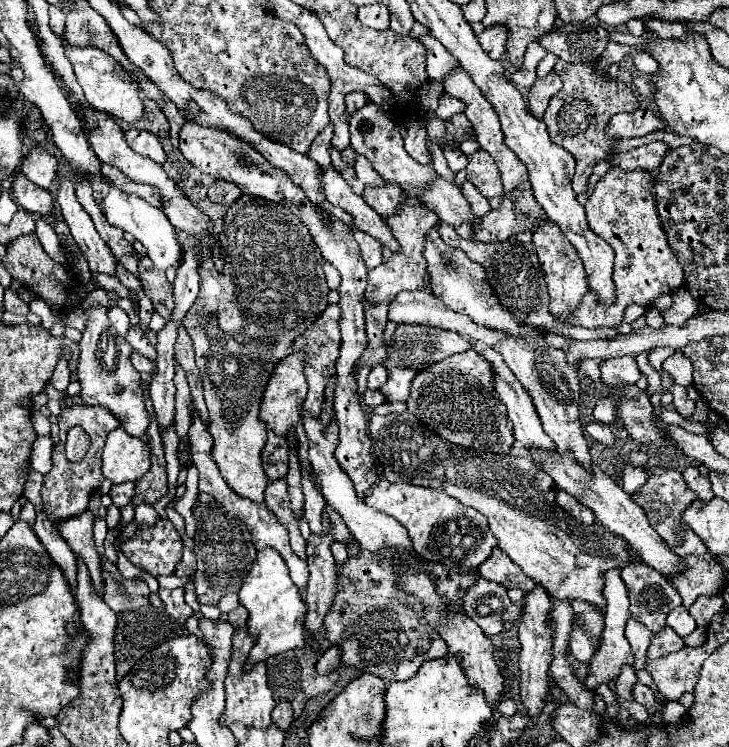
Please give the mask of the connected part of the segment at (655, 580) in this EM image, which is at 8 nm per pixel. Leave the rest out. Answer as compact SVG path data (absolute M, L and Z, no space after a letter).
M628 564L620 578L628 588L630 616L642 622L652 634L658 634L666 626L666 616L680 606L680 596L664 580L660 572L646 564Z

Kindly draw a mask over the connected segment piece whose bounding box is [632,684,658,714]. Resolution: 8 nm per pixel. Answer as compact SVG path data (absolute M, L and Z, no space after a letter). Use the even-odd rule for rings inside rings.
M638 684L632 686L632 696L634 696L634 700L636 700L638 704L646 706L650 714L658 708L658 702L656 702L656 698L654 698L654 692L652 692L648 686L638 686Z

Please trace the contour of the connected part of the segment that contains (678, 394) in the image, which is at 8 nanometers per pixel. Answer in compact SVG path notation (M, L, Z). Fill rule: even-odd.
M674 384L674 386L670 388L670 392L674 394L674 402L672 402L672 404L674 404L676 412L678 412L680 416L684 416L684 418L690 418L690 416L694 414L694 402L686 396L686 388Z

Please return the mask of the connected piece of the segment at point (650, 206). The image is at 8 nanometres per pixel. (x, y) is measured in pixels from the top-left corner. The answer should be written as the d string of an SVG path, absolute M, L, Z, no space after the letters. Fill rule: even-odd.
M618 168L608 170L596 184L592 196L584 204L586 210L586 220L592 232L596 232L600 238L604 238L616 252L614 258L614 284L616 284L616 304L596 304L596 296L588 292L584 296L584 304L580 304L580 312L576 312L576 320L568 320L570 324L584 326L584 328L614 328L624 320L624 310L630 304L640 304L640 306L652 306L652 302L660 294L670 294L676 292L684 284L684 270L676 258L676 252L670 248L666 234L662 230L656 206L654 206L654 196L652 196L652 174L650 172L618 172Z

